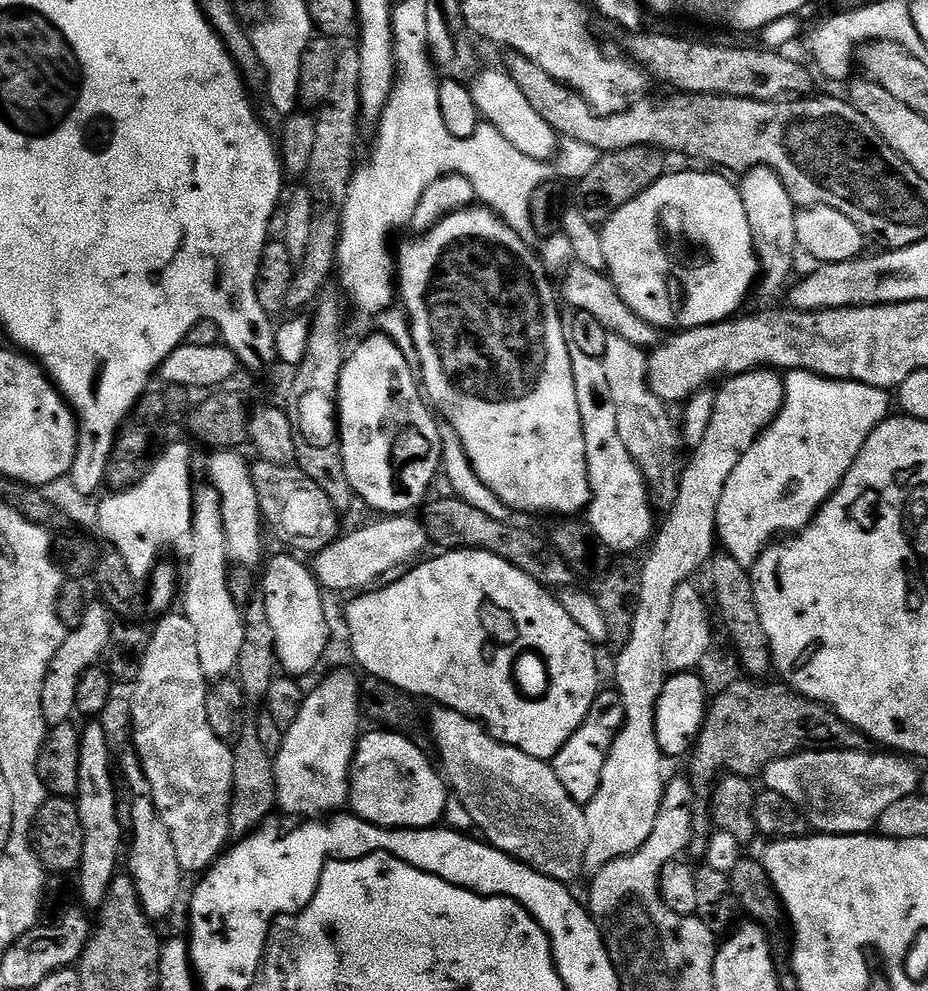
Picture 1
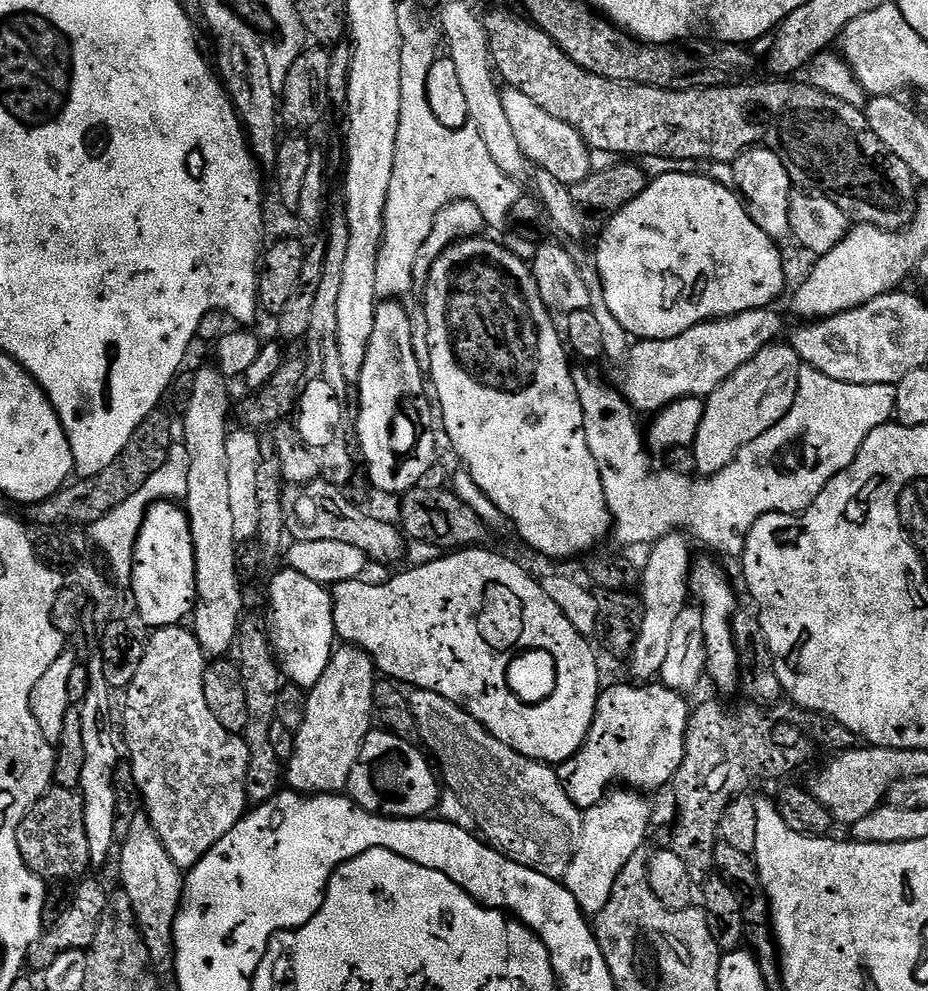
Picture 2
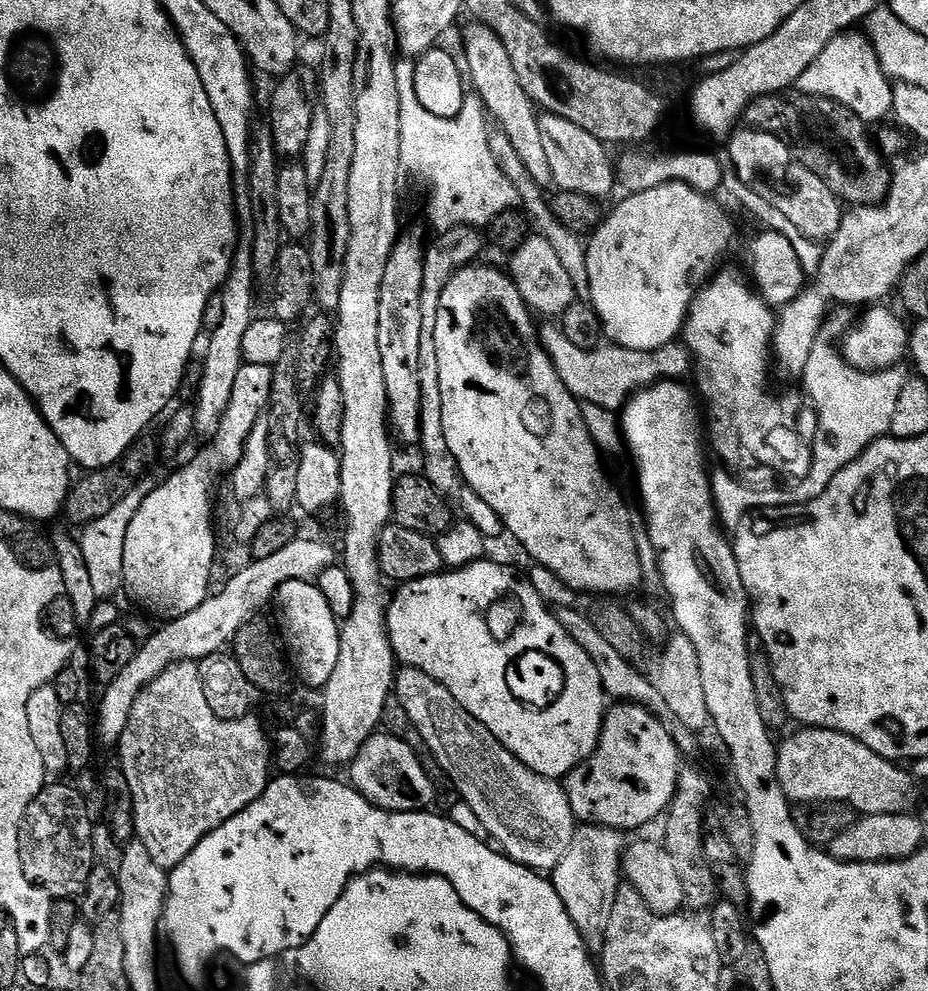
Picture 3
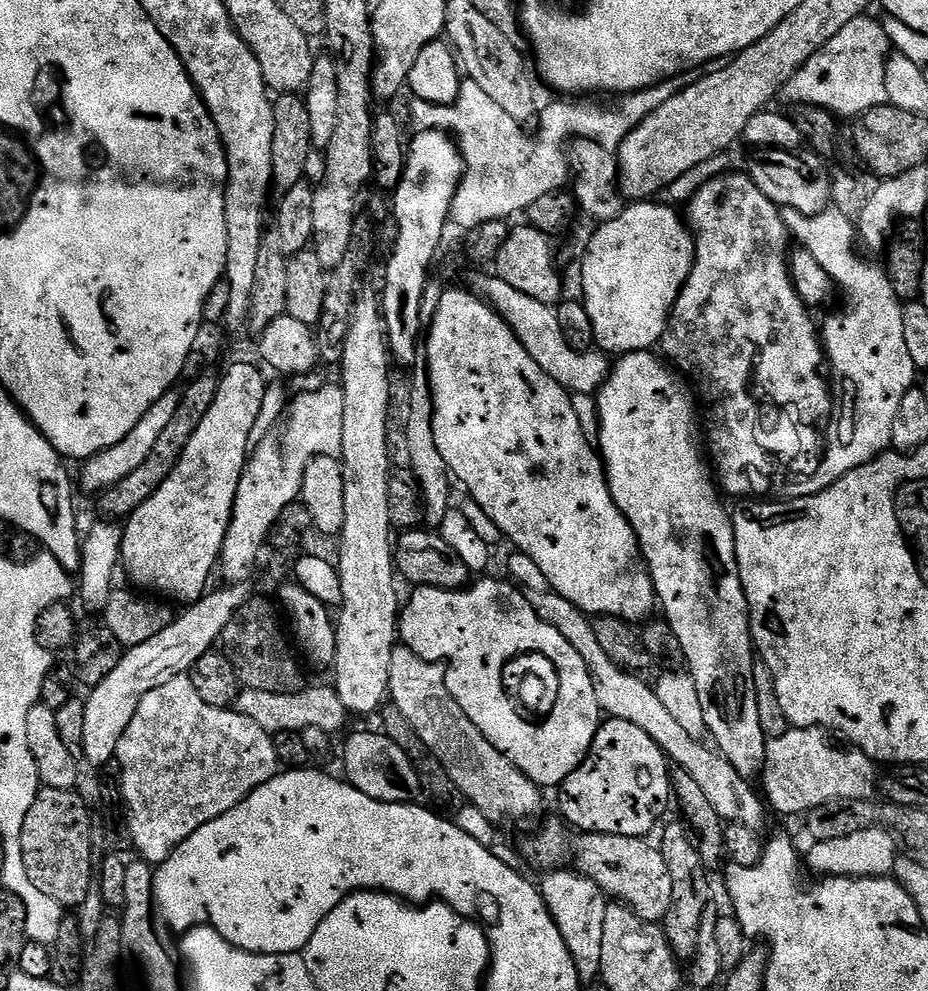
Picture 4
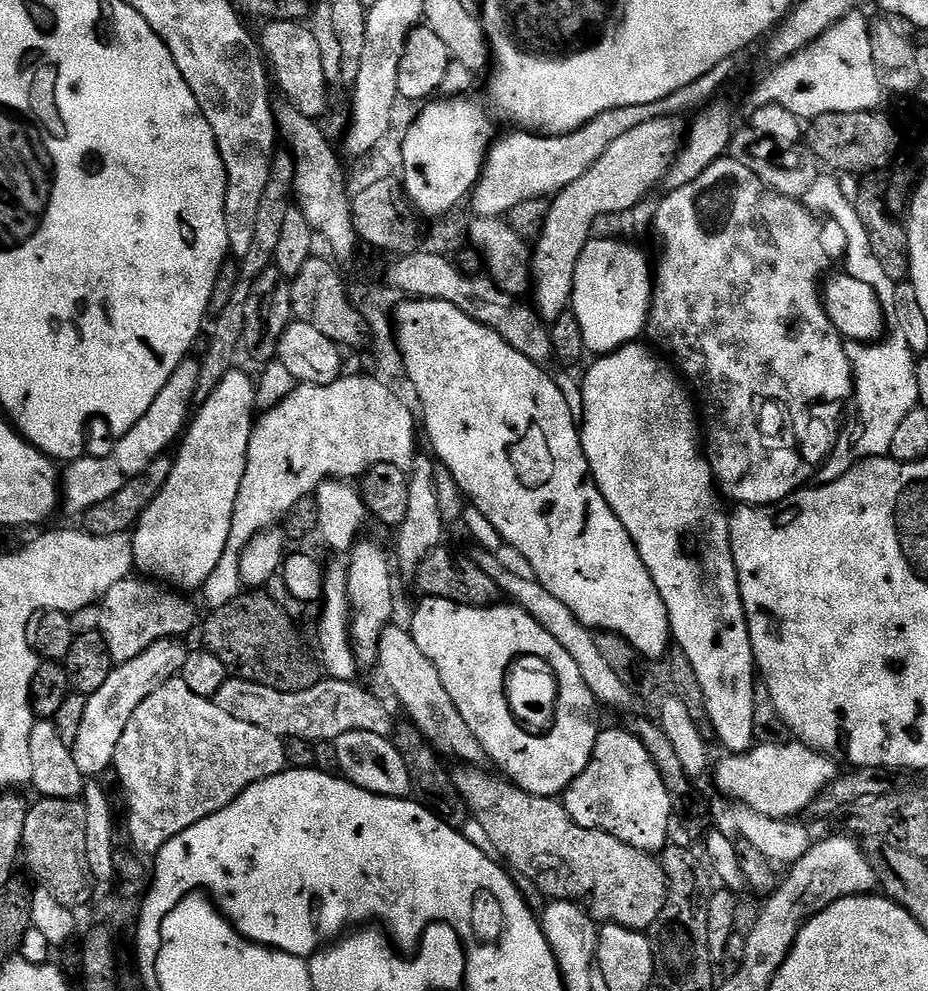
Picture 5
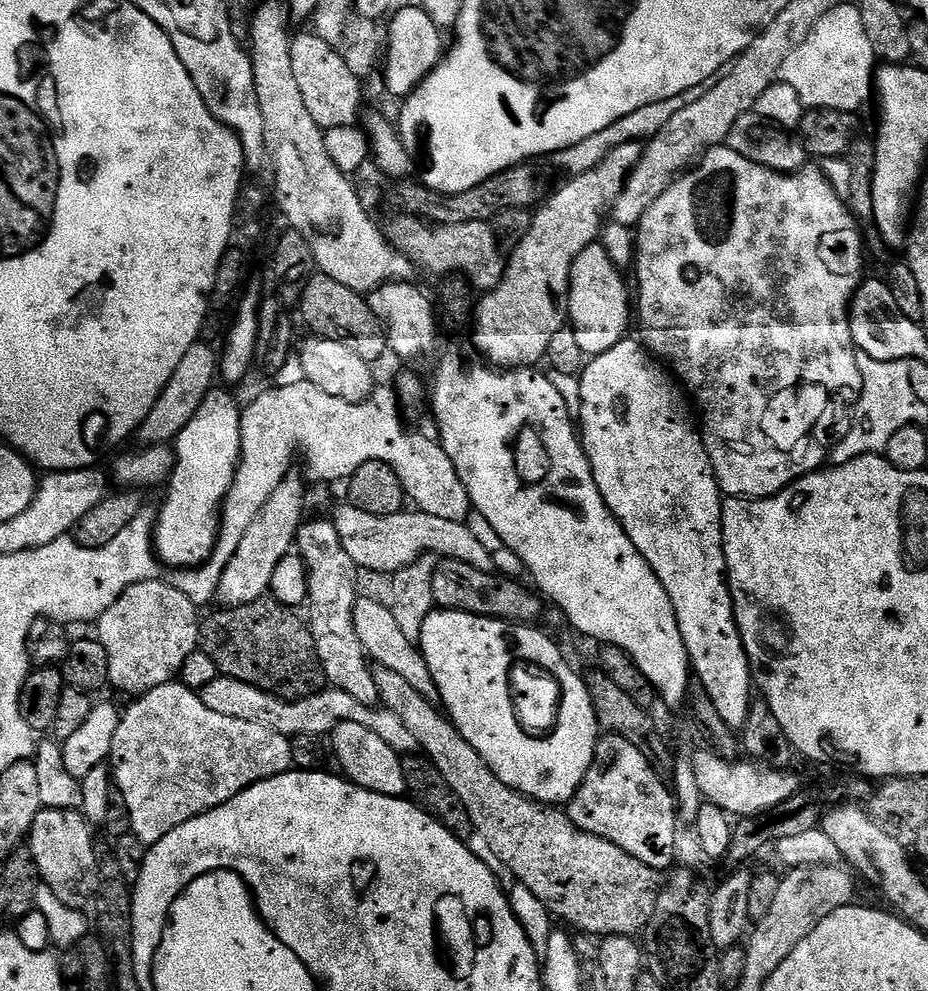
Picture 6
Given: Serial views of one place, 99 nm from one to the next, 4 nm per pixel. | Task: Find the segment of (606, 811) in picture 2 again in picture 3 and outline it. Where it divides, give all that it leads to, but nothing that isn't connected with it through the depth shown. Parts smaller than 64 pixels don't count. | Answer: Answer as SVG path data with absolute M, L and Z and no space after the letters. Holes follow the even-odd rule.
M581 823L576 829L570 848L562 854L562 862L553 868L550 879L554 890L558 890L558 898L562 898L562 906L566 906L566 914L574 922L578 934L584 939L584 946L589 952L596 954L604 947L606 926L610 922L610 914L614 906L614 898L622 883L622 861L626 851L625 833L614 828L604 828L600 824Z

